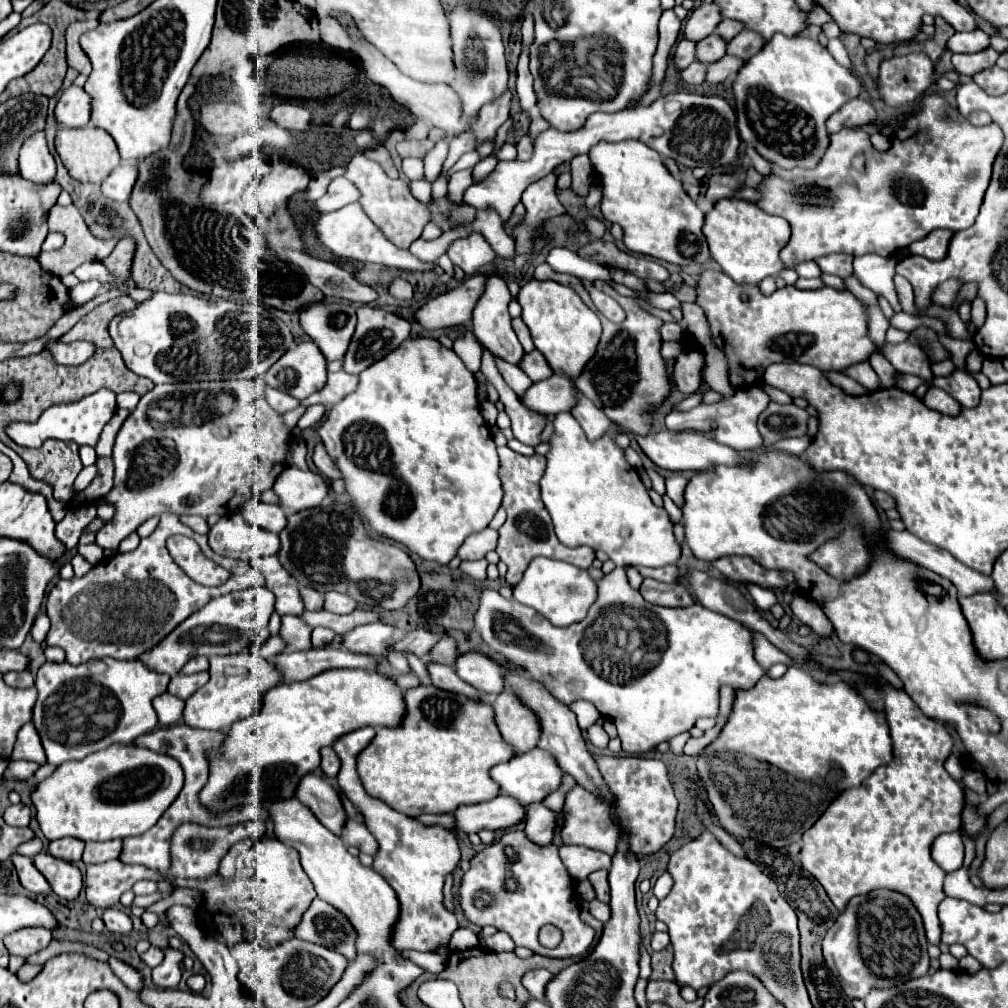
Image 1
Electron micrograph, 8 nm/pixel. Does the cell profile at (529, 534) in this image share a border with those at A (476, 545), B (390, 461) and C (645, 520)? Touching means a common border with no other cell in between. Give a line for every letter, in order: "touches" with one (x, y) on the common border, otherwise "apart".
A: touches (497, 540)
B: touches (499, 476)
C: touches (551, 518)

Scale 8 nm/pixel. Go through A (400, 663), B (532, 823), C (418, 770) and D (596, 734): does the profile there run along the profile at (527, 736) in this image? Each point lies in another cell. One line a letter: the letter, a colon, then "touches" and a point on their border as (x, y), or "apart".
A: apart
B: apart
C: touches (498, 731)
D: apart

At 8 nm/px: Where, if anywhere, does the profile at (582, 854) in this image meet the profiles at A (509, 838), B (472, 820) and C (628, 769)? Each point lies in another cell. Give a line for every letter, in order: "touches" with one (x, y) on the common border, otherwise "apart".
A: touches (565, 866)
B: apart
C: touches (590, 848)

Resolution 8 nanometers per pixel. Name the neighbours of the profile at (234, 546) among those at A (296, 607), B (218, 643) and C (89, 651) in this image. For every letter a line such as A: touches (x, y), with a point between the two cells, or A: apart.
A: touches (265, 556)
B: apart
C: touches (221, 554)

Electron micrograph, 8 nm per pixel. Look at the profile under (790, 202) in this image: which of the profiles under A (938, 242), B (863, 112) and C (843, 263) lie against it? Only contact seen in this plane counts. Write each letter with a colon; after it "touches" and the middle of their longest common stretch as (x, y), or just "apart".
A: touches (929, 232)
B: touches (845, 128)
C: touches (835, 252)

